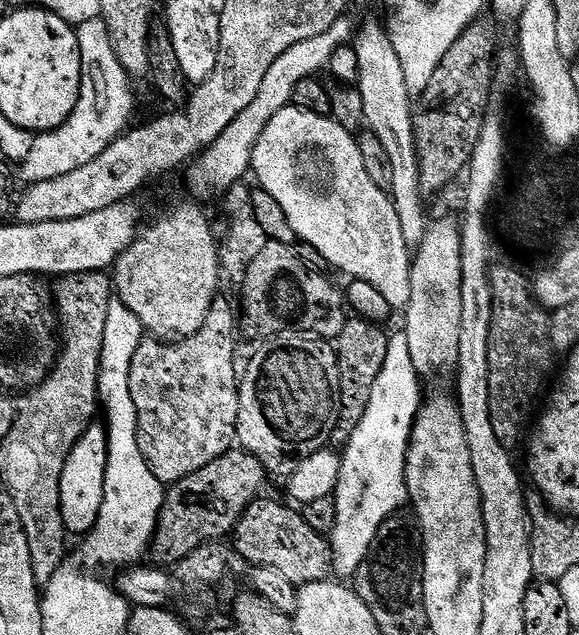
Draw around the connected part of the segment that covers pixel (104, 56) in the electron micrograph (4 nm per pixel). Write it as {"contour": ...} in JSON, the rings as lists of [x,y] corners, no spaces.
{"contour":[[[97,18],[82,22],[76,28],[76,37],[82,58],[78,106],[74,106],[74,114],[70,114],[70,118],[62,122],[62,126],[52,132],[34,135],[34,147],[30,149],[29,156],[18,164],[25,185],[53,180],[86,166],[86,162],[94,162],[94,158],[98,158],[98,154],[102,154],[106,146],[123,136],[133,123],[132,107],[136,104],[135,98],[132,97],[133,81],[122,62],[118,62],[118,54],[112,48],[104,21]]]}

